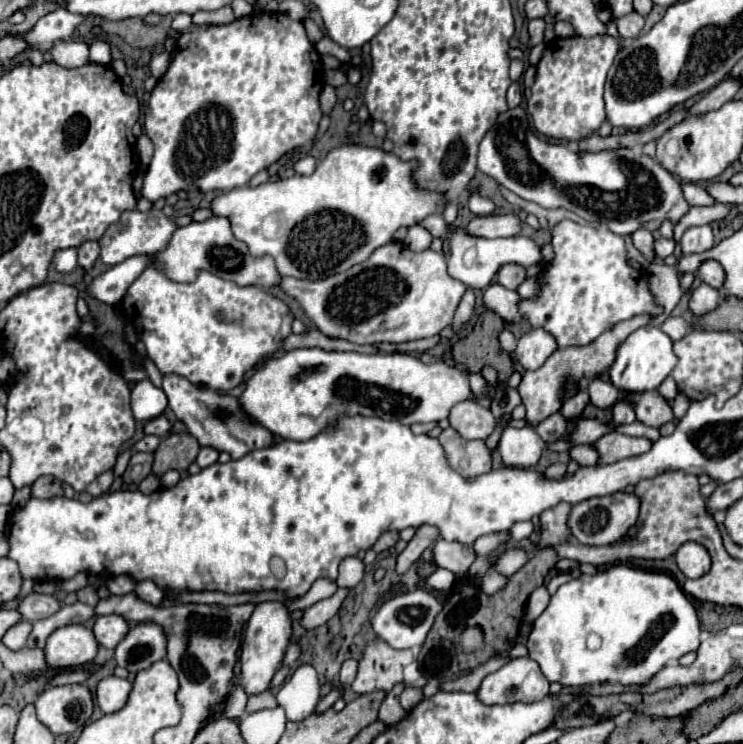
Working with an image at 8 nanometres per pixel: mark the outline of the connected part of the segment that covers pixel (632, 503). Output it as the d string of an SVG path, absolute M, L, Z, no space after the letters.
M612 493L606 497L592 497L586 501L580 501L570 511L570 531L582 545L610 545L624 537L624 533L638 521L640 511L640 499L634 493Z

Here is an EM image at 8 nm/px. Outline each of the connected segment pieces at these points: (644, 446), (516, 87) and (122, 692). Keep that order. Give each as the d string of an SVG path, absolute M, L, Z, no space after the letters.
M622 433L602 435L592 447L598 451L598 465L610 465L626 457L638 457L650 449L652 441L646 437L628 437Z
M512 83L508 89L508 107L514 109L520 105L520 101L522 101L522 87L520 83Z
M112 675L98 683L96 701L104 713L116 713L126 705L130 691L132 691L132 683L128 679L120 679Z

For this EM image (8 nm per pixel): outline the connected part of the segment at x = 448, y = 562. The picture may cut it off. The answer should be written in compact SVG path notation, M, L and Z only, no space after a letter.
M438 539L432 545L432 561L456 575L466 575L468 567L474 561L474 549L470 545L458 545Z

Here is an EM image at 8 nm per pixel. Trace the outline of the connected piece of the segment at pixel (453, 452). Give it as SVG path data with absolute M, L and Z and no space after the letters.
M452 427L442 431L438 441L446 451L450 467L458 471L466 481L472 481L474 477L490 471L492 459L484 441L466 441Z

